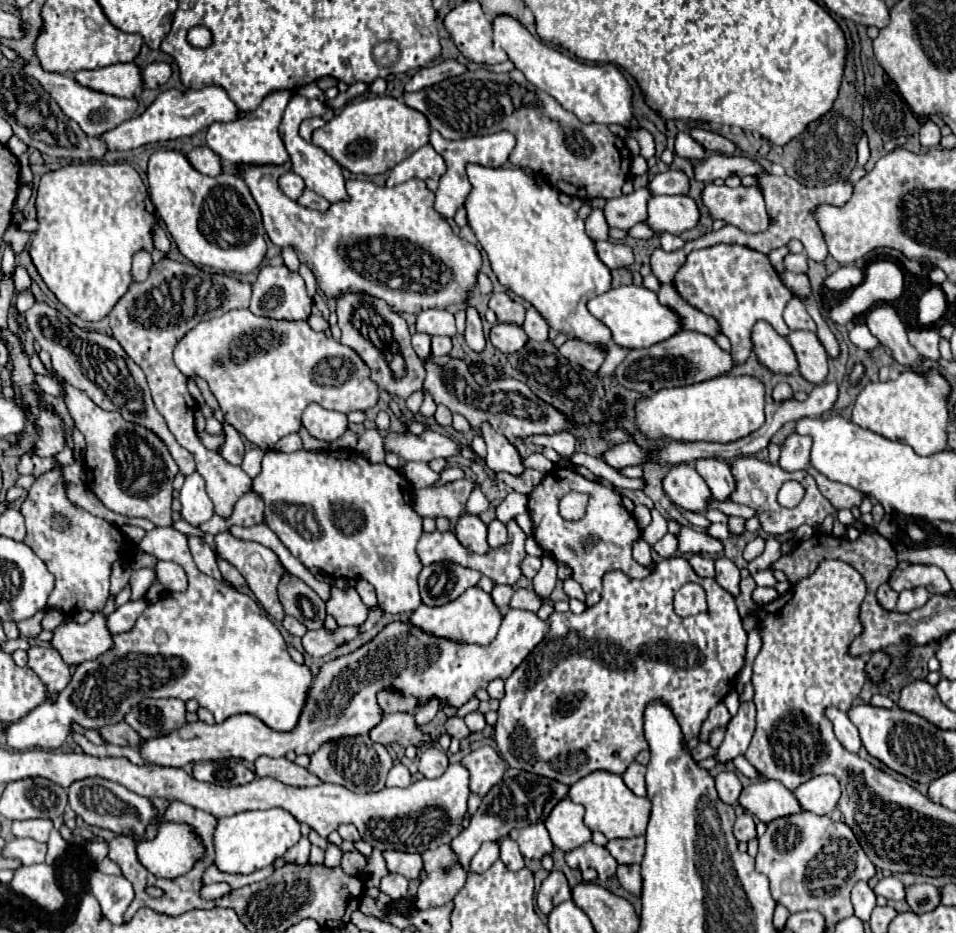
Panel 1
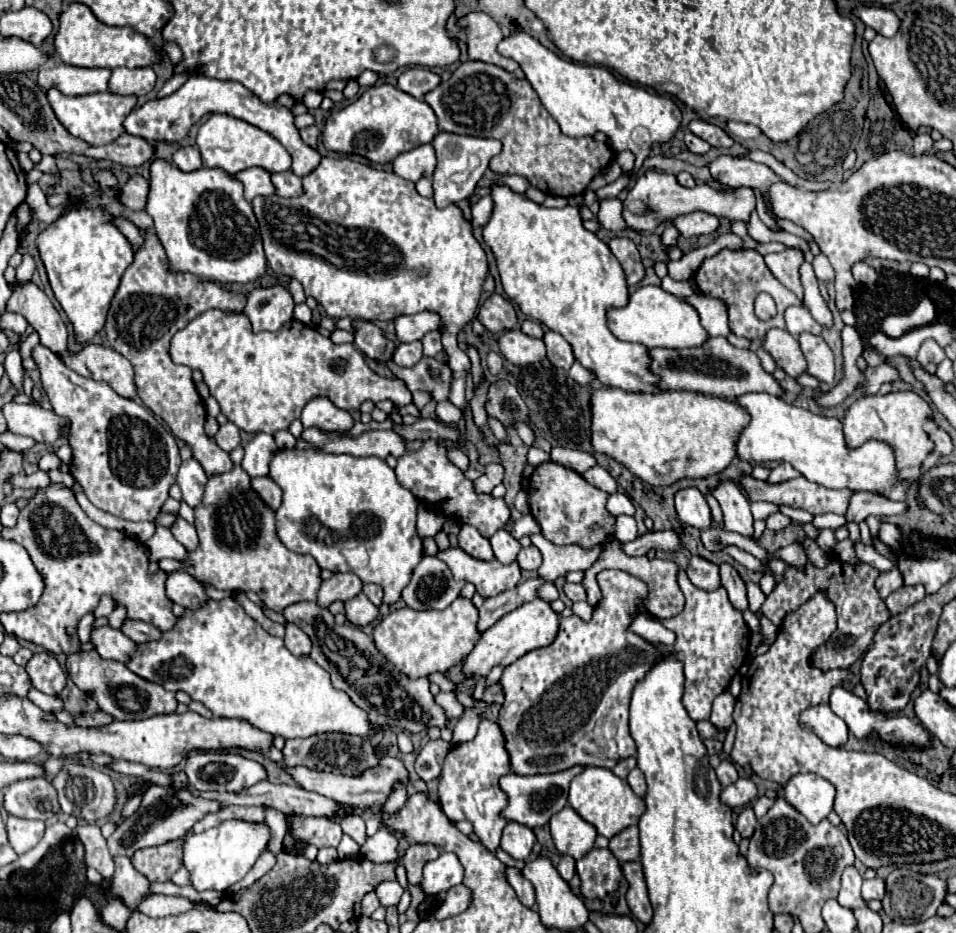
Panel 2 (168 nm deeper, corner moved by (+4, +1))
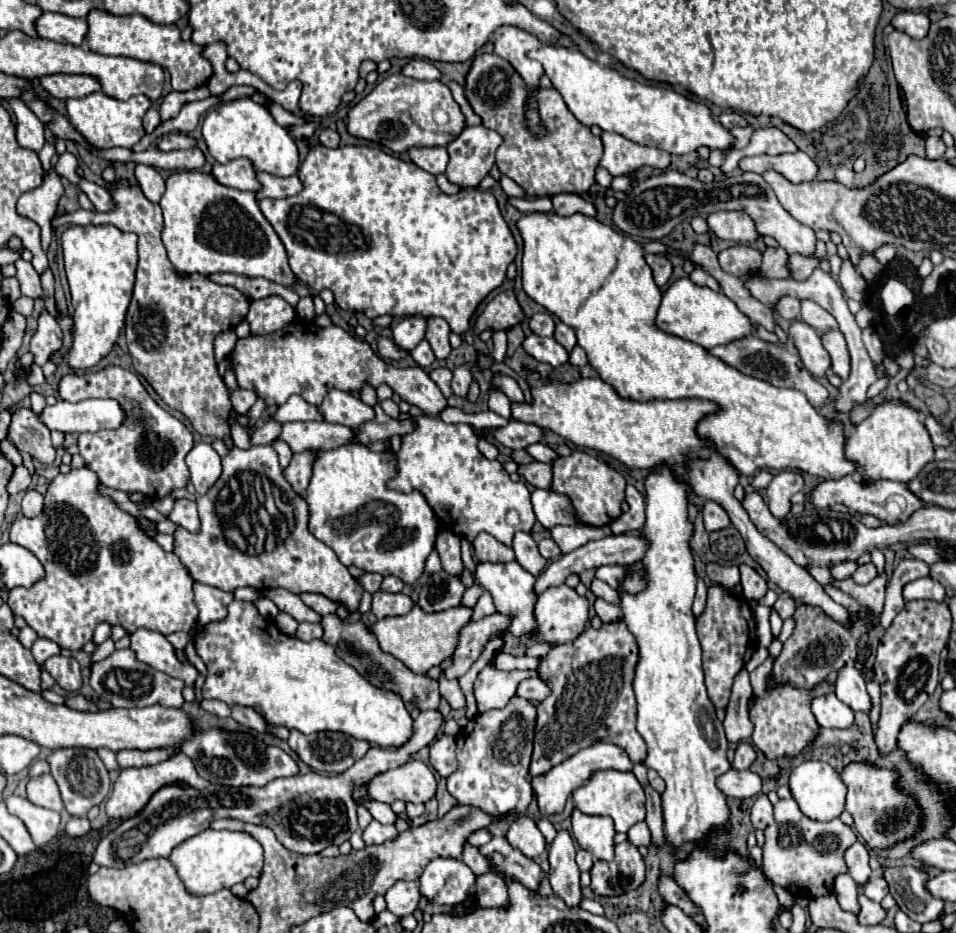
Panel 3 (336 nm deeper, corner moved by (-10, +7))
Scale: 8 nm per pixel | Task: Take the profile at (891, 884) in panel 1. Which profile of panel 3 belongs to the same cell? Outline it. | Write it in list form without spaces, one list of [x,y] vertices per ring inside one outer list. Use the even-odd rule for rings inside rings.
[[[876,875],[876,877],[872,877],[866,885],[864,885],[864,895],[866,897],[870,897],[872,901],[882,901],[884,899],[884,895],[888,895],[888,883],[886,883],[886,879],[882,877],[882,875]]]

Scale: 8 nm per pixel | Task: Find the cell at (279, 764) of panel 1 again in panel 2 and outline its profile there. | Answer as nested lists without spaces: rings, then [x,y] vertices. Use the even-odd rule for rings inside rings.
[[[384,757],[372,771],[364,771],[364,775],[334,775],[334,773],[322,773],[312,771],[308,767],[286,767],[286,771],[300,783],[306,791],[320,793],[324,797],[330,797],[334,801],[352,805],[352,807],[382,807],[388,799],[388,791],[392,791],[392,783],[400,779],[400,783],[408,783],[408,771],[404,763],[396,757]]]

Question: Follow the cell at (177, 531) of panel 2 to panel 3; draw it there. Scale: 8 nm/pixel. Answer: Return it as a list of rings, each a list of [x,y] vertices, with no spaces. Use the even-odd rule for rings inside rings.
[[[178,499],[172,513],[168,515],[168,519],[172,519],[176,525],[188,529],[190,533],[198,533],[200,531],[200,517],[198,517],[198,509],[194,501],[188,499]]]

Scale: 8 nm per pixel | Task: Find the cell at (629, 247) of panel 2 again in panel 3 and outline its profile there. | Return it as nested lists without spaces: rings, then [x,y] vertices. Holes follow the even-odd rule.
[[[648,253],[648,255],[644,255],[644,259],[646,259],[648,267],[650,267],[652,273],[654,273],[654,281],[656,281],[656,285],[658,285],[658,287],[666,285],[666,281],[668,281],[670,275],[672,275],[672,263],[668,261],[668,257]]]

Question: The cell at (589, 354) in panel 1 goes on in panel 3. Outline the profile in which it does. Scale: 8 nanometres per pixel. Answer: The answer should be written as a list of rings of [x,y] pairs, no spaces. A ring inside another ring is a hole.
[[[558,323],[558,325],[556,325],[554,339],[556,339],[556,341],[558,341],[558,343],[568,351],[568,353],[572,353],[572,349],[574,349],[576,343],[578,343],[574,329],[568,327],[568,325],[564,325],[564,323]]]

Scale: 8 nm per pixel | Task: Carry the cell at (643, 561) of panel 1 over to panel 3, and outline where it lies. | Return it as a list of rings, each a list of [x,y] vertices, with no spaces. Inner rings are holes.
[[[634,485],[626,487],[626,501],[628,501],[630,509],[610,523],[610,529],[614,535],[628,533],[628,531],[640,531],[646,523],[646,501]]]

